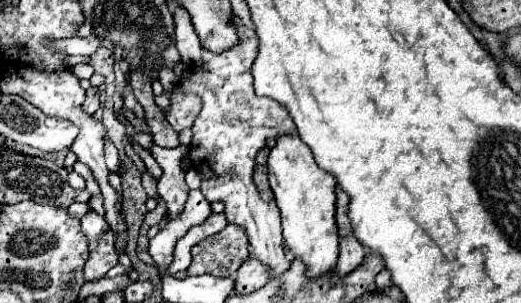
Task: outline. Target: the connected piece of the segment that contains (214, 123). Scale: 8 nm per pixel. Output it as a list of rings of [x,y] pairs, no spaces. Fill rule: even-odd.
[[[238,20],[236,24],[240,44],[222,54],[202,50],[202,68],[194,68],[188,80],[178,86],[184,92],[196,92],[204,102],[204,108],[192,126],[194,138],[188,146],[188,156],[192,160],[192,168],[202,174],[202,194],[210,202],[224,202],[224,214],[228,222],[234,222],[246,230],[252,246],[252,256],[268,264],[270,276],[278,276],[284,272],[284,268],[288,270],[290,266],[290,260],[286,260],[286,252],[282,248],[280,212],[274,204],[268,204],[260,198],[252,182],[252,172],[256,152],[264,148],[266,140],[280,134],[296,134],[296,126],[282,104],[272,98],[258,98],[254,94],[250,68],[256,60],[258,36],[252,28],[244,26],[242,20]]]

